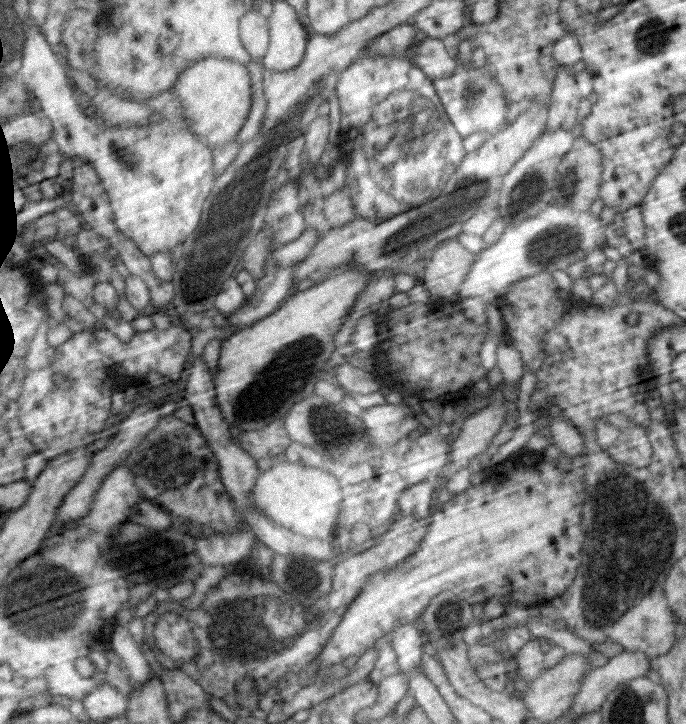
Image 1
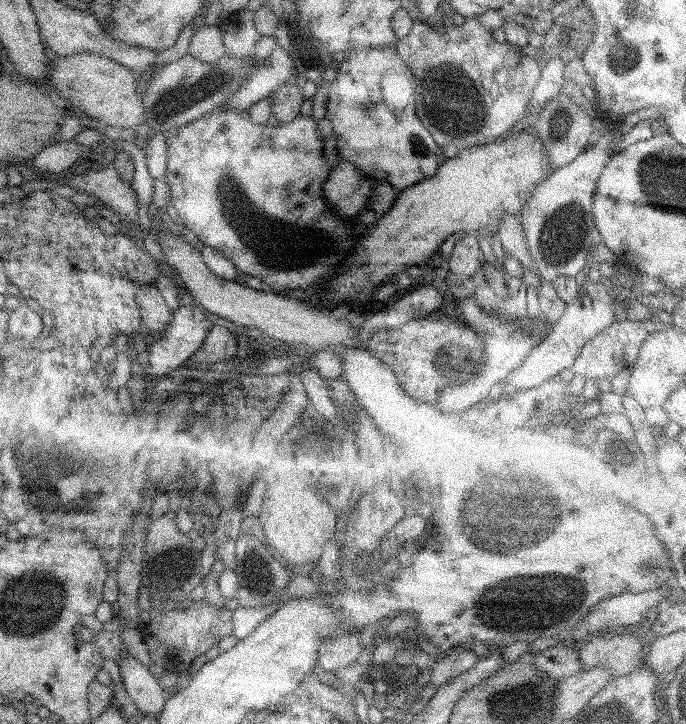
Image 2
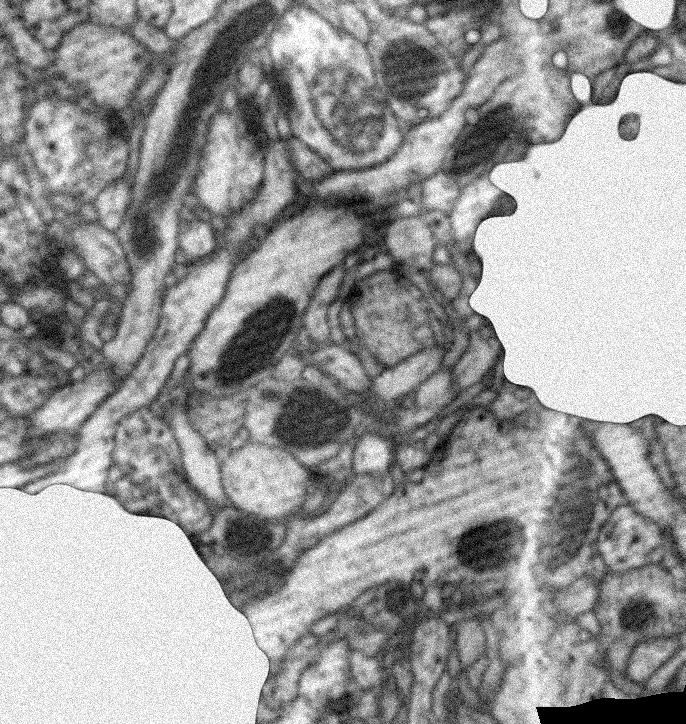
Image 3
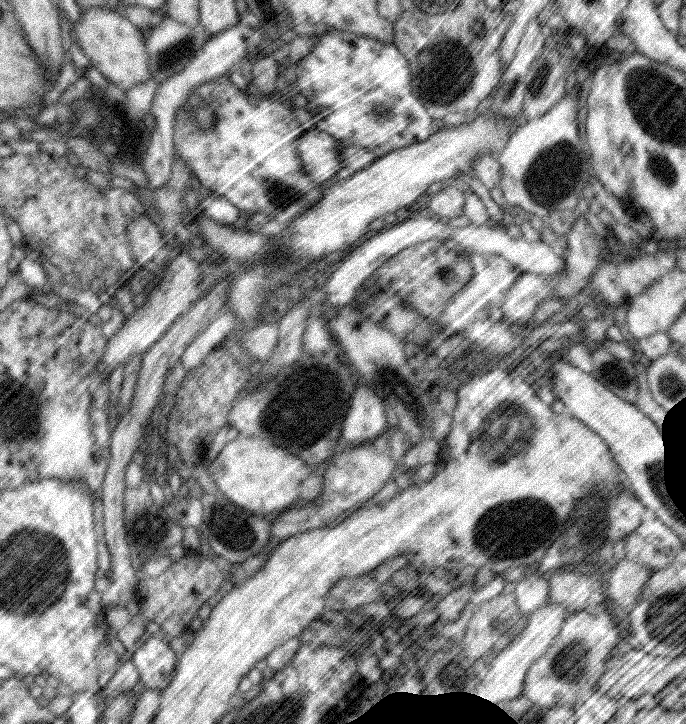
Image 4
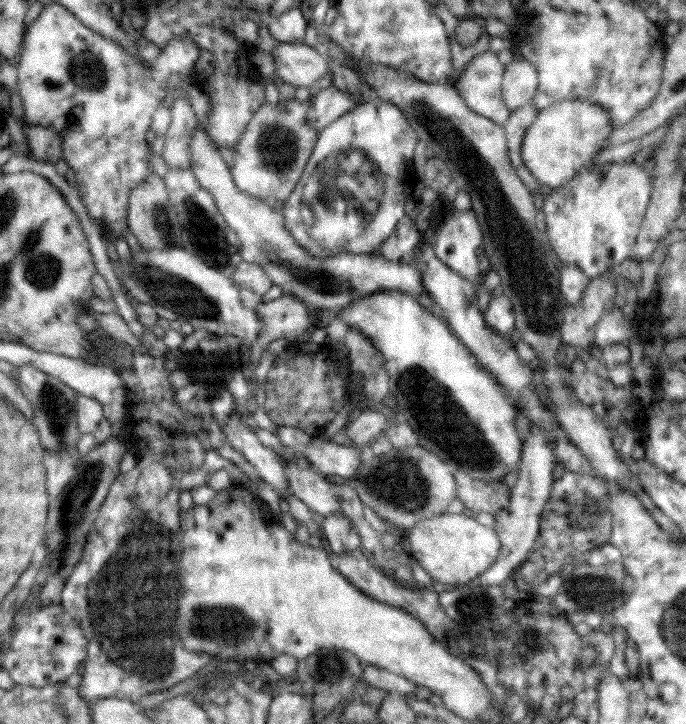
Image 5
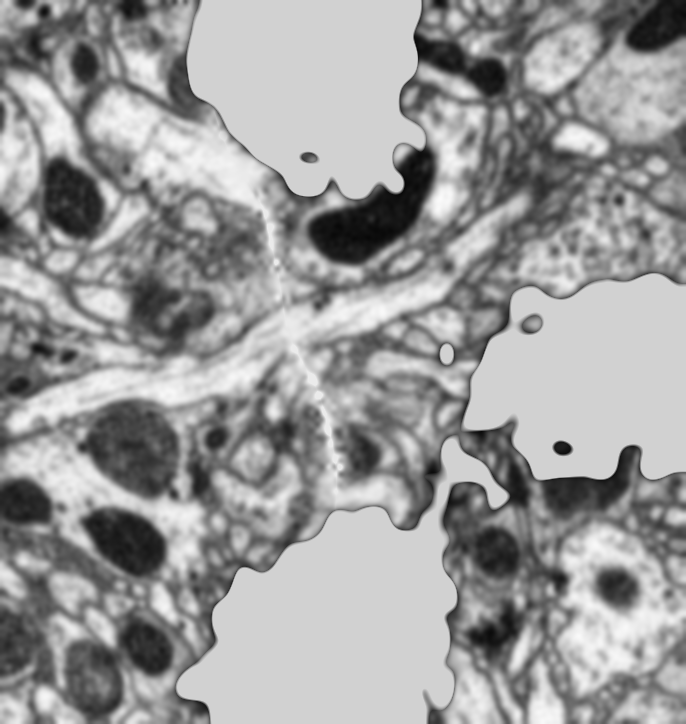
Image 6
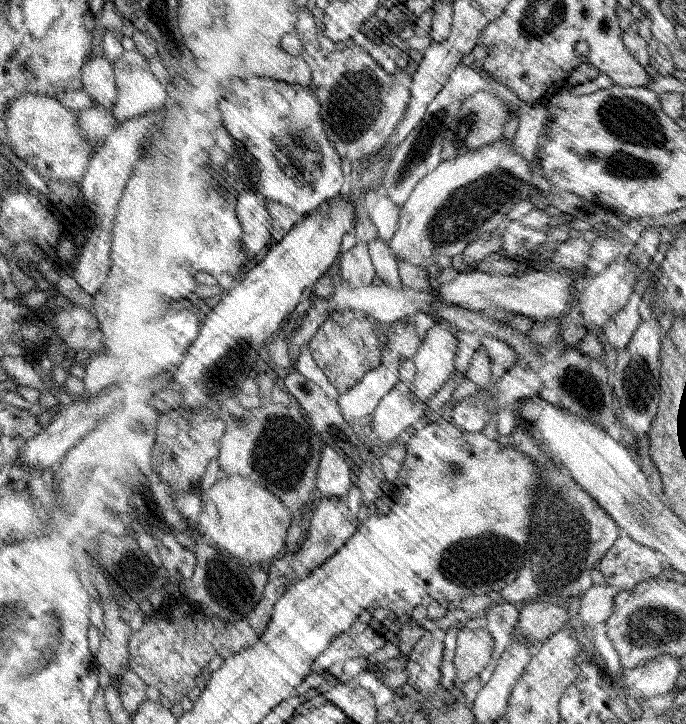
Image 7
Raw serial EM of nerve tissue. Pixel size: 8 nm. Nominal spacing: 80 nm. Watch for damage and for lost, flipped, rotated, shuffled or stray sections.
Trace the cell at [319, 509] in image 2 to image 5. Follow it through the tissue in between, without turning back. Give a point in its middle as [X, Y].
[450, 550]

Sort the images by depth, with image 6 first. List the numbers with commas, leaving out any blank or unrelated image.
6, 2, 4, 7, 3, 5, 1

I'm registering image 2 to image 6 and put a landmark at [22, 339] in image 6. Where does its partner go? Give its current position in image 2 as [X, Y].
[605, 389]

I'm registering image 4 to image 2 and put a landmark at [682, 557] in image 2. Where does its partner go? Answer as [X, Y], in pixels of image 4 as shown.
[648, 479]

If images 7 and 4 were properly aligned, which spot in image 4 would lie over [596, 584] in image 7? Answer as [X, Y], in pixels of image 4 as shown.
[622, 564]

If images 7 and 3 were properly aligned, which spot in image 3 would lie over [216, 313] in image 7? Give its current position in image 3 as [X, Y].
[243, 276]

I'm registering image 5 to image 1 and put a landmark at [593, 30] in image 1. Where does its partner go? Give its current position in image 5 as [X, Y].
[156, 68]

